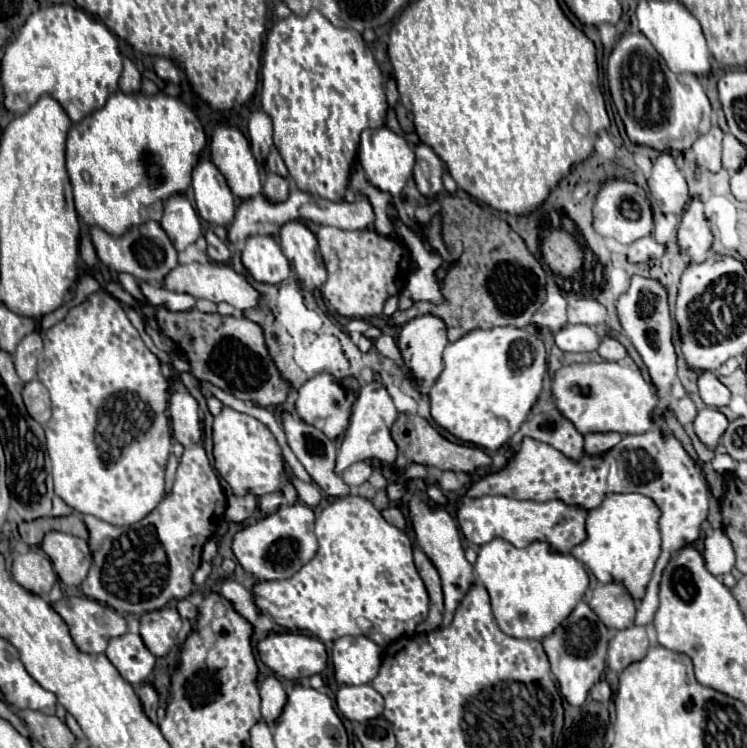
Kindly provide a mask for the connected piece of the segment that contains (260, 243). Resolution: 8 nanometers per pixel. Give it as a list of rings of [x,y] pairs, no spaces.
[[[271,235],[249,237],[241,259],[253,279],[263,283],[281,283],[291,273],[287,257]]]

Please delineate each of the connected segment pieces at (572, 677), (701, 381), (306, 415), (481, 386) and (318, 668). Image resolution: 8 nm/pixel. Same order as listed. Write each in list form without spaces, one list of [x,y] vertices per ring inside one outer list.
[[[579,601],[571,615],[551,635],[543,639],[543,649],[549,657],[551,671],[559,683],[559,691],[571,705],[581,705],[587,699],[589,689],[595,685],[595,681],[599,681],[605,669],[607,643],[607,627],[599,621],[599,617],[595,617],[595,611],[585,601]]]
[[[701,371],[699,379],[697,379],[697,385],[699,385],[699,395],[701,395],[701,399],[707,407],[725,407],[725,405],[729,405],[731,391],[719,381],[719,377],[715,373]]]
[[[329,373],[315,375],[299,391],[297,415],[321,429],[327,437],[337,439],[349,425],[353,397]]]
[[[513,325],[493,327],[493,329],[475,329],[463,335],[459,341],[449,343],[443,351],[443,373],[433,383],[429,391],[431,401],[431,417],[435,423],[457,439],[485,447],[489,451],[497,451],[503,447],[513,433],[527,419],[531,407],[537,401],[539,391],[543,389],[543,379],[547,373],[547,351],[541,339],[531,337],[525,331],[517,331]]]
[[[269,633],[257,641],[257,651],[273,673],[291,681],[321,673],[327,665],[325,645],[301,633]]]

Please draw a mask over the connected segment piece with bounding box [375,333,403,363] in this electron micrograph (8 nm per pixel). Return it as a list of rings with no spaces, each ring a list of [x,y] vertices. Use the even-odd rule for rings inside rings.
[[[383,333],[383,335],[375,341],[375,349],[377,349],[379,353],[383,353],[385,357],[397,361],[397,363],[403,363],[403,357],[401,357],[401,353],[399,353],[399,345],[397,345],[397,341],[395,341],[391,335],[385,335],[385,333]]]

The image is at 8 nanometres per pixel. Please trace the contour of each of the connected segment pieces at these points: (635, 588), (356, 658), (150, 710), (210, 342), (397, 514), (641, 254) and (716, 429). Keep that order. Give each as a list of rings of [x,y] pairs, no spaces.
[[[641,493],[627,495],[607,495],[603,503],[591,511],[587,511],[587,539],[571,549],[571,555],[585,563],[599,583],[621,581],[635,599],[645,595],[645,587],[653,575],[653,567],[657,557],[661,555],[661,537],[659,537],[659,507],[651,497],[643,497]]]
[[[341,637],[335,641],[331,659],[335,679],[341,685],[371,683],[381,665],[381,647],[367,637]]]
[[[145,683],[145,685],[141,685],[141,687],[137,689],[137,695],[139,695],[139,699],[141,699],[141,705],[143,705],[145,715],[147,715],[153,723],[157,723],[159,693],[157,693],[157,689],[153,687],[153,683]]]
[[[159,307],[157,321],[159,329],[185,353],[191,363],[191,375],[199,381],[209,381],[237,399],[251,401],[259,407],[279,407],[291,393],[291,387],[283,381],[271,360],[259,323],[247,317],[237,319],[217,313],[199,313],[195,307],[179,313]]]
[[[387,507],[387,509],[381,511],[381,515],[383,515],[383,519],[389,521],[391,525],[395,525],[395,527],[399,527],[399,529],[405,529],[405,517],[403,517],[403,513],[401,513],[397,507]]]
[[[649,235],[649,237],[643,237],[643,239],[639,239],[639,241],[635,241],[635,243],[629,245],[629,249],[627,249],[627,259],[629,259],[631,263],[651,261],[651,259],[661,257],[665,251],[667,251],[667,247],[661,245],[661,243],[657,243],[657,241]]]
[[[705,407],[705,411],[697,413],[695,423],[693,423],[699,441],[709,447],[715,447],[721,441],[723,433],[727,431],[727,425],[729,425],[729,421],[721,411],[715,411],[715,409],[707,411],[707,407]]]

